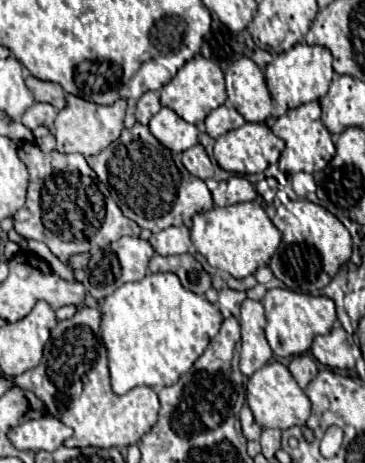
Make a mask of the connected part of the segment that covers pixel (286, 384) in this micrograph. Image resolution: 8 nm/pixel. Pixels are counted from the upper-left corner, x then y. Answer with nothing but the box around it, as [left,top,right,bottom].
[246,362,310,430]

